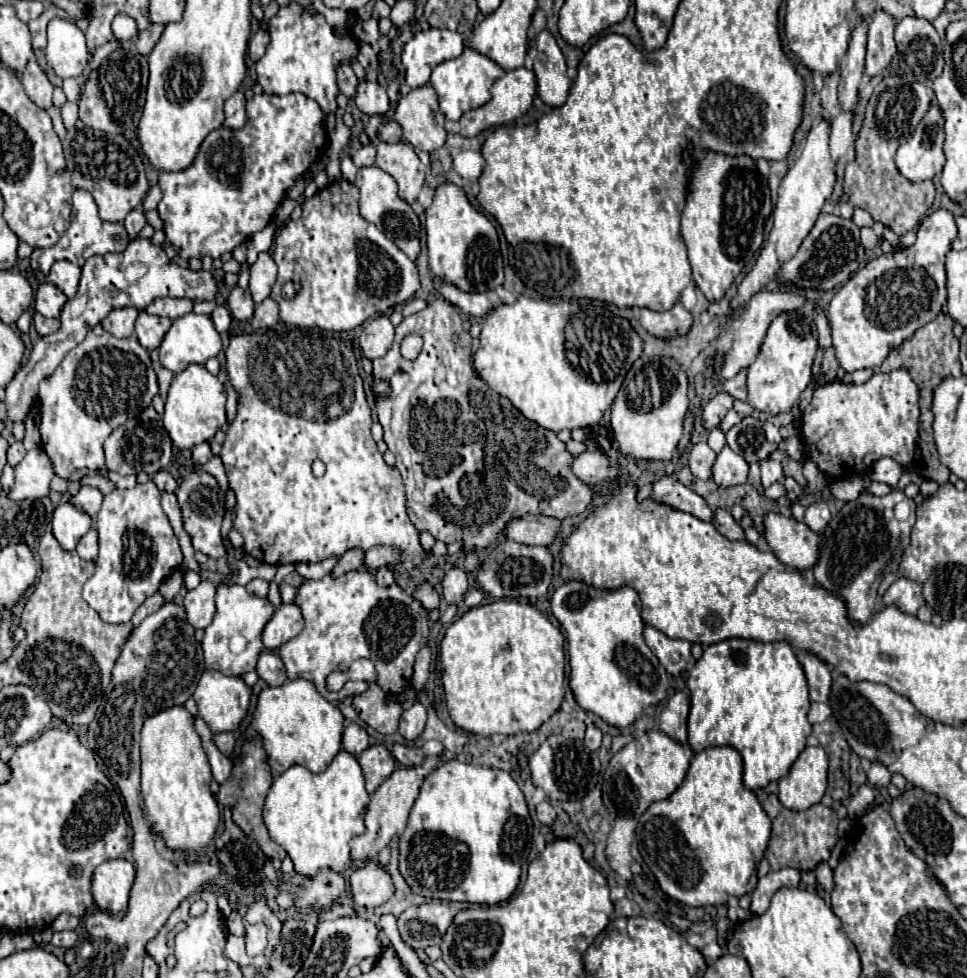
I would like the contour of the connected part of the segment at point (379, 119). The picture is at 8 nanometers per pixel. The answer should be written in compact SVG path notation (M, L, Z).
M374 115L369 117L369 122L364 127L364 131L370 140L377 136L378 128L384 123L384 116Z

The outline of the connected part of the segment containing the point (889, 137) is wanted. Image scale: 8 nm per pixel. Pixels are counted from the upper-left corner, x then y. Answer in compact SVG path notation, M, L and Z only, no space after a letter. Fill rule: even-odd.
M888 76L874 88L866 106L864 126L858 134L856 160L846 166L844 174L844 194L848 196L848 200L838 204L838 212L842 218L850 220L854 210L862 208L870 212L874 220L894 230L898 236L906 234L908 230L916 230L920 226L922 218L932 206L934 184L932 180L906 182L906 178L902 178L902 174L894 164L894 156L902 136L904 140L910 138L910 124L914 124L914 128L918 126L932 98L934 92L928 86L918 82L906 84L898 76Z

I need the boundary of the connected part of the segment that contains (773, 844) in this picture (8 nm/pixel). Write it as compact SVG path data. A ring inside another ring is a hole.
M770 794L762 806L772 820L772 836L764 854L772 870L780 870L786 866L792 866L796 870L814 870L820 862L826 862L830 858L830 852L838 838L838 830L836 830L838 816L832 808L814 804L804 812L792 812L780 804L776 794Z

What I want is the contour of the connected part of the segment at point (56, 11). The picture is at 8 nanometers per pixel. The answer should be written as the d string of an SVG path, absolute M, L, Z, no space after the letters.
M48 6L38 18L30 20L28 26L30 26L30 32L32 32L32 46L34 48L40 48L44 50L46 48L46 26L52 18L66 18L68 22L74 22L72 16L68 16L62 8L54 8L54 6Z

